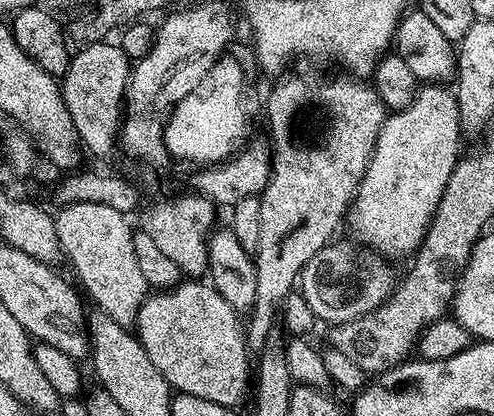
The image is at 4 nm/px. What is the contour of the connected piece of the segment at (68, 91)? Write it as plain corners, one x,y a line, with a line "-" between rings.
103,39
93,43
86,43
82,49
73,54
70,59
70,66
65,77
61,78
60,84
64,103
68,107
68,115
72,115
72,123
78,132
79,142
90,153
98,157
106,157
113,151
114,145
120,141
120,102
125,98
128,80
128,58
124,55
121,44
109,45
109,40

